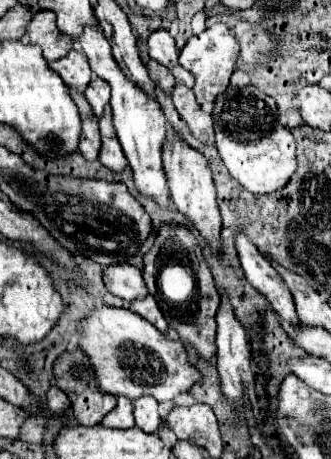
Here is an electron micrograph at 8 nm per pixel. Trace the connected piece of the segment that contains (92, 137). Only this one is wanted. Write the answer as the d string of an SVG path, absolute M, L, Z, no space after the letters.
M69 88L69 94L71 94L73 102L77 104L79 114L81 114L81 122L83 122L83 132L79 136L79 152L87 160L97 160L99 148L101 148L101 136L99 136L99 126L97 126L99 118L93 114L83 92Z

